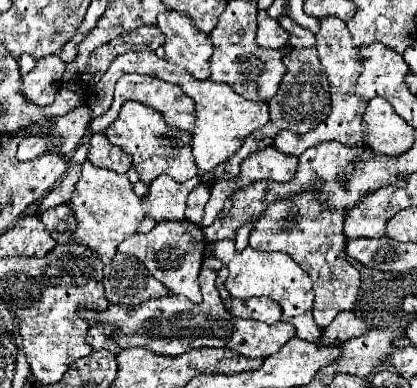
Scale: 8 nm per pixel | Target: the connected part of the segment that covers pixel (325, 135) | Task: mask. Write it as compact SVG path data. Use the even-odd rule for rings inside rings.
M322 18L320 20L320 32L316 34L316 48L318 48L318 56L320 56L320 62L324 66L324 72L330 80L330 98L332 98L332 112L328 114L328 118L318 124L312 132L306 132L306 134L296 134L292 130L280 130L272 142L272 146L284 154L292 154L292 156L300 156L306 148L310 146L316 146L324 140L338 140L346 146L356 146L356 144L364 144L364 136L362 136L362 114L364 114L364 108L366 108L366 102L360 104L360 100L354 96L354 86L356 86L356 80L362 72L362 66L360 62L356 60L358 58L358 50L356 50L356 44L346 28L346 24L338 18Z

